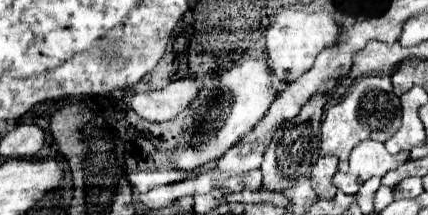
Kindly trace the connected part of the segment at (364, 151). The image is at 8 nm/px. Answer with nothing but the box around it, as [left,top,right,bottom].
[334,139,410,195]

